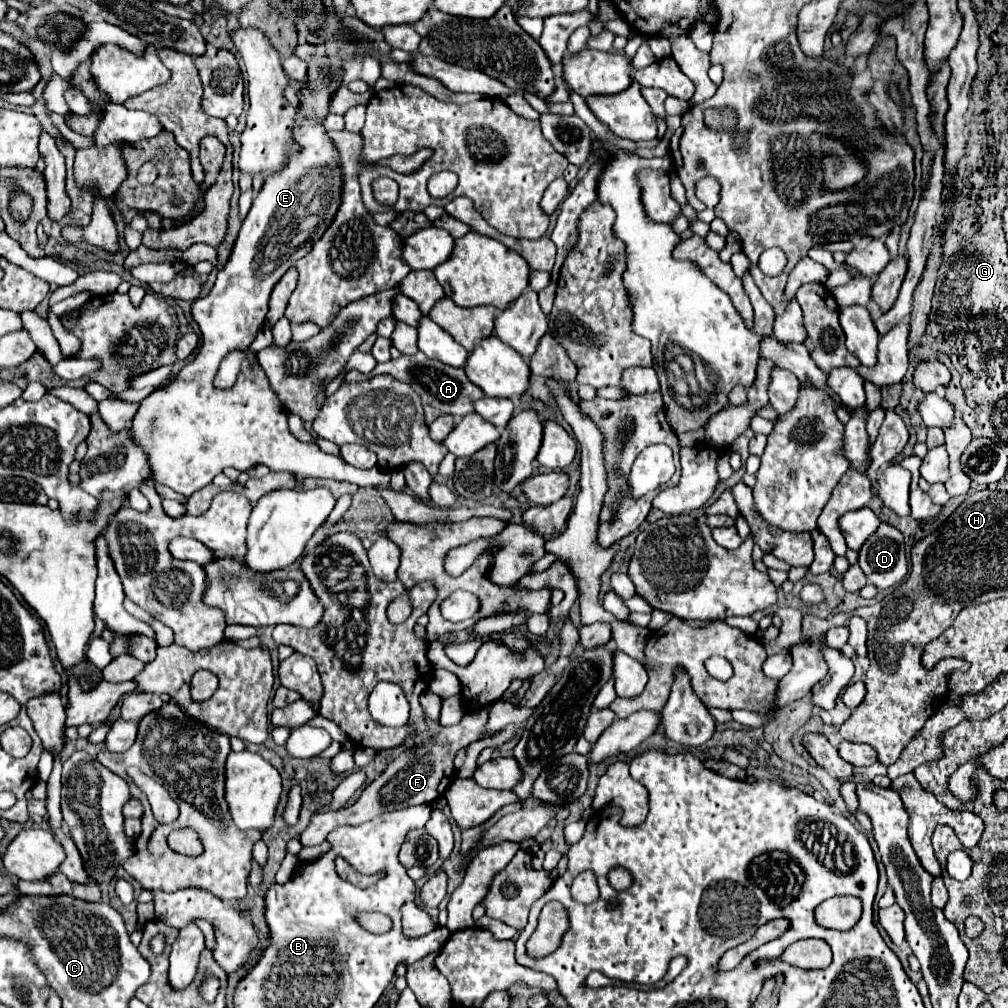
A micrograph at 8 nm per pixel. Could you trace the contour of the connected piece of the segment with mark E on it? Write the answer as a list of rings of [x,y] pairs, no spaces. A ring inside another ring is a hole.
[[[315,56],[307,66],[307,82],[299,90],[299,112],[295,114],[295,126],[293,126],[293,140],[297,146],[301,146],[299,152],[295,152],[287,164],[277,172],[265,178],[265,184],[257,192],[253,206],[243,220],[239,238],[233,246],[229,262],[219,270],[213,290],[205,296],[193,302],[193,318],[199,324],[203,332],[203,346],[199,348],[193,362],[189,362],[171,382],[167,382],[161,390],[153,392],[141,402],[139,414],[133,418],[131,430],[133,440],[139,446],[145,446],[149,450],[149,472],[151,476],[171,486],[175,492],[183,496],[191,496],[193,492],[207,486],[217,474],[223,472],[223,468],[231,466],[241,472],[265,464],[271,470],[287,470],[293,472],[297,478],[333,478],[333,480],[347,480],[357,486],[377,486],[383,490],[391,490],[391,472],[383,470],[379,466],[373,466],[369,470],[359,470],[347,464],[343,458],[325,454],[315,444],[299,442],[287,428],[287,418],[283,414],[283,406],[273,394],[273,390],[267,384],[267,378],[261,368],[251,368],[251,362],[255,354],[249,354],[249,362],[245,362],[245,370],[241,370],[241,378],[237,378],[237,386],[233,390],[217,390],[213,386],[213,374],[217,374],[217,362],[229,354],[229,350],[237,350],[241,346],[243,350],[255,340],[261,324],[265,322],[269,294],[273,286],[279,282],[279,278],[305,254],[311,252],[313,244],[325,234],[329,224],[333,222],[339,206],[341,206],[341,194],[343,194],[343,172],[339,162],[339,150],[329,138],[329,134],[323,128],[323,120],[329,114],[329,102],[333,94],[343,86],[343,60],[341,58],[329,58],[329,56]]]

